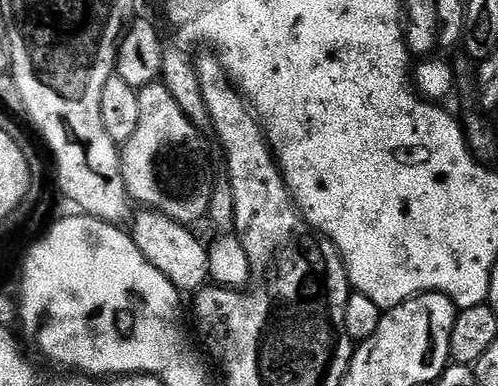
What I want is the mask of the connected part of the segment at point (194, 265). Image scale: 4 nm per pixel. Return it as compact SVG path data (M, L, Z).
M145 209L135 219L134 227L130 228L131 237L137 243L143 257L149 259L153 267L175 285L175 288L189 293L201 289L210 276L208 267L208 248L187 229L182 222L177 222L158 210Z

